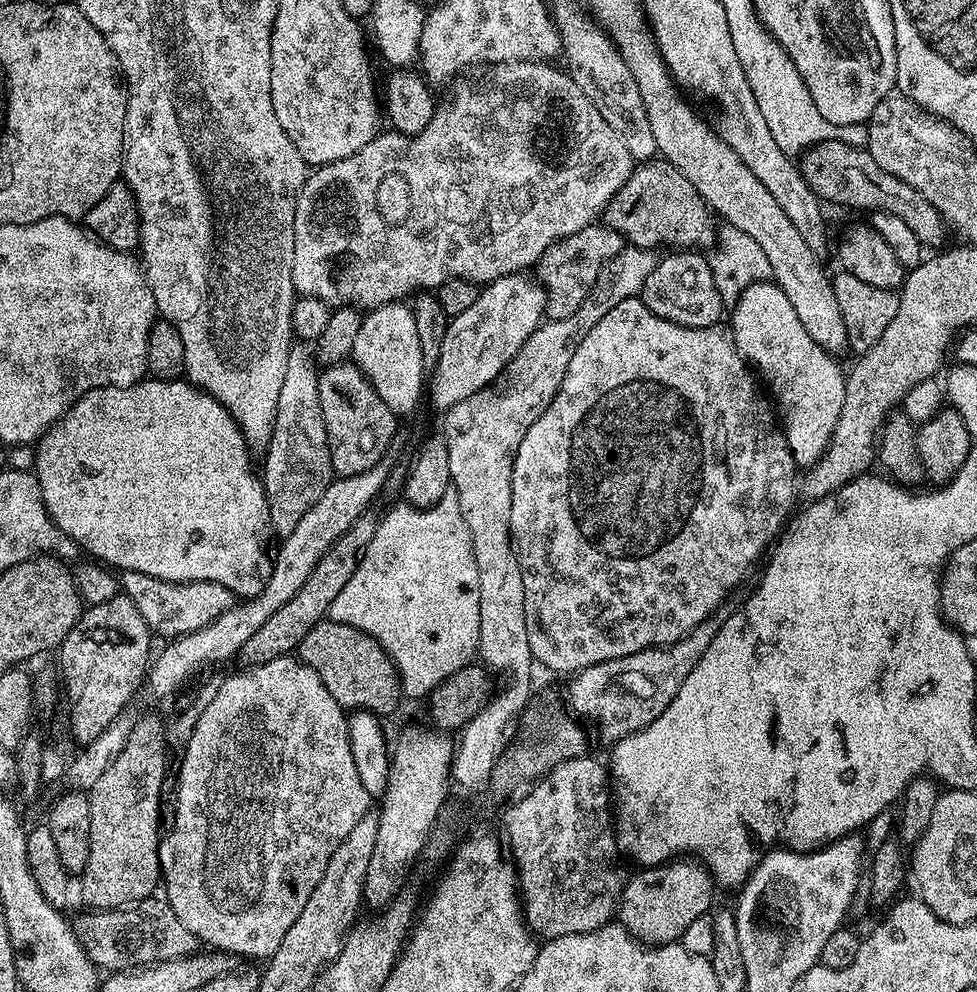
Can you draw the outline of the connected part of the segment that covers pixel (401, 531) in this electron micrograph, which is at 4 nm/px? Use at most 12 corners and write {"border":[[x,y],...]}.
{"border":[[449,486],[400,502],[327,619],[405,697],[480,647],[478,562]]}

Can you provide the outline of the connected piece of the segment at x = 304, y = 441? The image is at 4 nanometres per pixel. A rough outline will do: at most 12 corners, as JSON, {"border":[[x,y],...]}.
{"border":[[293,343],[264,456],[272,531],[283,538],[334,473],[319,367]]}

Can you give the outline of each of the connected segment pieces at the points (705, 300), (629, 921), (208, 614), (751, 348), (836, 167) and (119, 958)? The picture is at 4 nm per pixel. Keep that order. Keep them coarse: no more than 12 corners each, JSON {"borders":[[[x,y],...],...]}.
{"borders":[[[696,250],[657,259],[642,299],[687,328],[721,323],[726,306]],[[677,858],[637,872],[618,920],[640,943],[677,943],[709,915],[714,881]],[[145,572],[119,581],[148,631],[202,630],[234,604],[214,582],[171,584]],[[776,283],[731,312],[782,417],[797,469],[822,458],[845,369]],[[827,140],[800,173],[821,201],[902,218],[924,246],[946,225],[868,153]],[[167,899],[84,910],[72,931],[108,974],[197,951]]]}

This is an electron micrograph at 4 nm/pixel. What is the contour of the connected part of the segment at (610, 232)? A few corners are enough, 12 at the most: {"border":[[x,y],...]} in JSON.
{"border":[[600,222],[534,265],[547,319],[570,318],[625,244]]}

